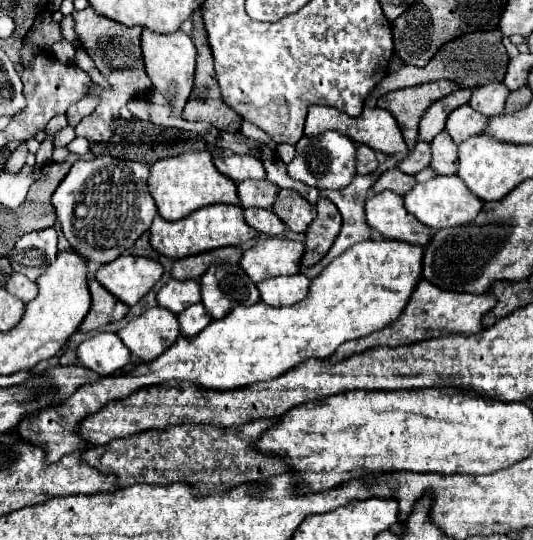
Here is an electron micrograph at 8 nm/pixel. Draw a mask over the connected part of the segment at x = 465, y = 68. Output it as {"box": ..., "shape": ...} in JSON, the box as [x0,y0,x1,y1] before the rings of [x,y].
{"box":[366,30,508,106],"shape":[[[498,30],[464,34],[464,36],[456,38],[456,40],[450,40],[448,44],[444,44],[438,50],[438,54],[434,56],[434,60],[430,60],[428,66],[424,66],[424,68],[402,66],[398,72],[388,74],[374,88],[374,92],[368,96],[366,106],[376,106],[378,98],[382,98],[384,94],[388,94],[392,90],[426,84],[426,82],[434,82],[434,80],[440,80],[440,78],[452,80],[452,82],[460,84],[462,88],[478,88],[478,86],[486,86],[490,82],[502,82],[504,74],[506,74],[506,66],[508,66],[508,54],[506,54],[506,48],[502,46],[502,34]]]}

